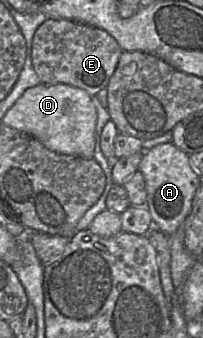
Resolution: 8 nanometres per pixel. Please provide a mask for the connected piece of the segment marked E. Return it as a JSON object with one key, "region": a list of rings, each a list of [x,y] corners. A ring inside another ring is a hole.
{"region":[[[46,19],[35,31],[30,57],[33,69],[44,84],[67,84],[95,96],[106,89],[122,49],[103,29],[67,19]]]}

